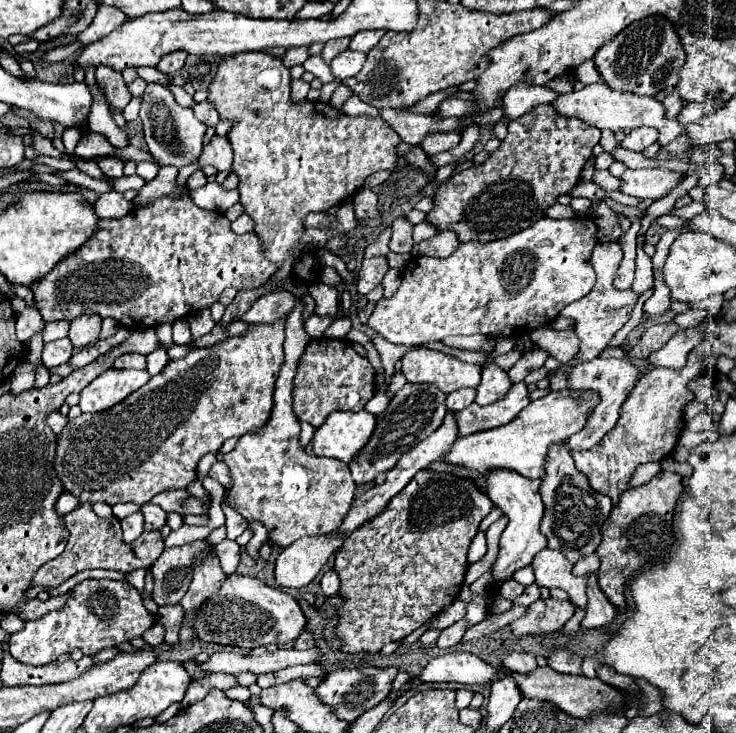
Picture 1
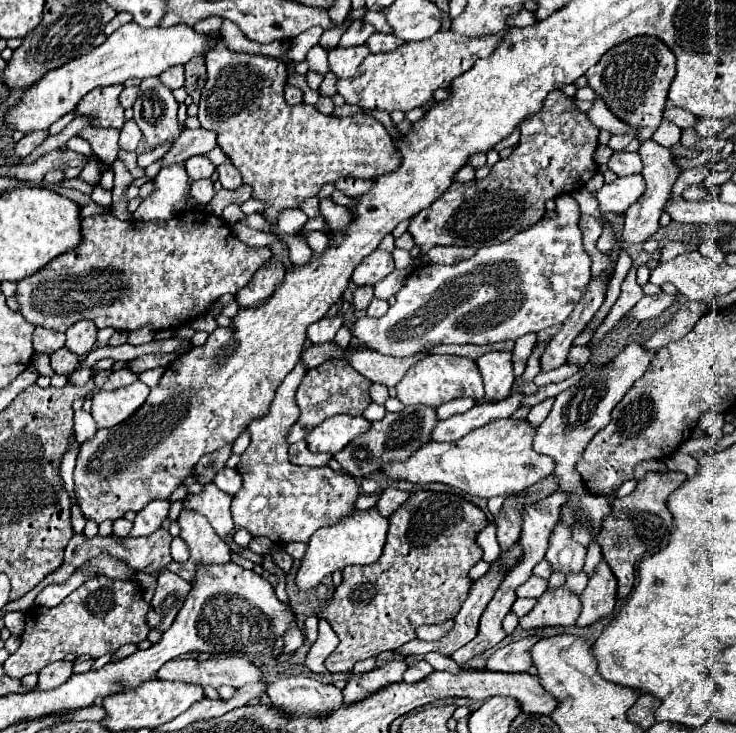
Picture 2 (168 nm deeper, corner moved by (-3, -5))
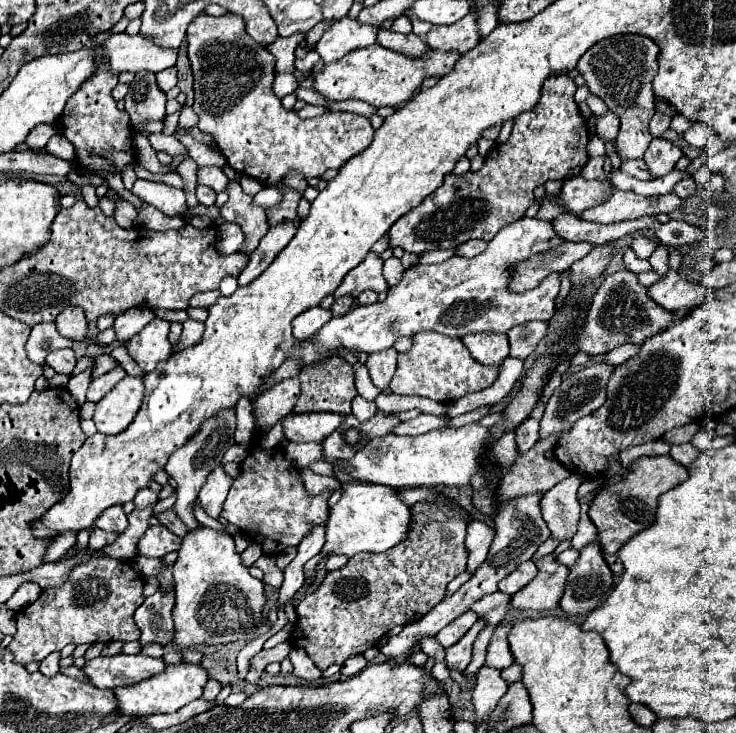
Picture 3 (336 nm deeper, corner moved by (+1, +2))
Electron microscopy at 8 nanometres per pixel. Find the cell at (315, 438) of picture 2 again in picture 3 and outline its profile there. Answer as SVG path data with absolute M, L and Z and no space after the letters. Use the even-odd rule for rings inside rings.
M312 412L312 414L288 414L282 418L284 436L290 442L322 442L328 434L332 434L344 414L332 412Z

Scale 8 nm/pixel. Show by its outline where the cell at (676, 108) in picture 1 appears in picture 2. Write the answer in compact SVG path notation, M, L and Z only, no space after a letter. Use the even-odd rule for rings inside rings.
M662 119L660 127L658 127L656 133L652 135L652 139L654 139L656 143L664 145L664 147L672 147L672 145L680 143L680 133L682 133L682 129L680 129L678 125L674 125L674 123L668 121L668 119Z

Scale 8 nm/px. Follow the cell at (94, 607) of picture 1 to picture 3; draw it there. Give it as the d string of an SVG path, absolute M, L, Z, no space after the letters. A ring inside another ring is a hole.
M92 556L90 560L76 564L68 572L68 580L62 586L44 588L36 602L32 602L30 606L22 608L16 614L18 632L12 636L12 642L8 644L8 652L12 652L14 662L28 664L32 660L40 662L50 652L62 650L70 642L72 644L94 644L94 642L108 644L112 640L120 640L120 642L138 640L140 630L136 628L132 614L144 602L142 588L144 588L144 578L132 568L130 562L116 560L116 558L110 558L110 556Z

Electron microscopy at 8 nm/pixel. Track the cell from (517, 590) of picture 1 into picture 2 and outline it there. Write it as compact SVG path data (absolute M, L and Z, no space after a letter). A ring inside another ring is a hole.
M532 575L526 583L522 583L522 585L516 589L516 595L518 595L518 597L536 597L536 599L538 599L544 591L546 591L546 581Z

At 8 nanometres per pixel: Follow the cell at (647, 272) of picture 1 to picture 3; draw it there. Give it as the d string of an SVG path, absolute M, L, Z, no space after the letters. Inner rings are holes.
M637 236L633 238L631 247L639 258L648 259L655 250L656 243L646 236Z

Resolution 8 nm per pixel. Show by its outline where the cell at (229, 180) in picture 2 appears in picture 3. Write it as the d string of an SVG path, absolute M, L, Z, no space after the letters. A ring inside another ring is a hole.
M228 182L226 192L230 200L222 206L222 220L236 222L242 228L244 244L240 246L238 252L250 256L270 228L266 220L266 212L260 206L252 206L252 196L244 194L238 182Z

